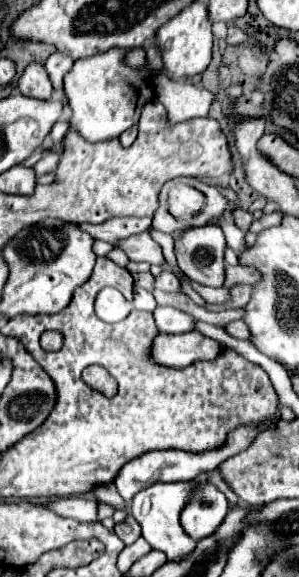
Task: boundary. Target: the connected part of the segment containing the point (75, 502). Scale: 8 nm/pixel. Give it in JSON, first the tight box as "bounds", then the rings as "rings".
{"bounds":[44,496,98,522],"rings":[[[68,496],[68,498],[58,498],[54,502],[44,504],[48,510],[54,510],[60,516],[76,518],[80,522],[94,522],[96,518],[96,506],[98,500],[94,496]]]}

